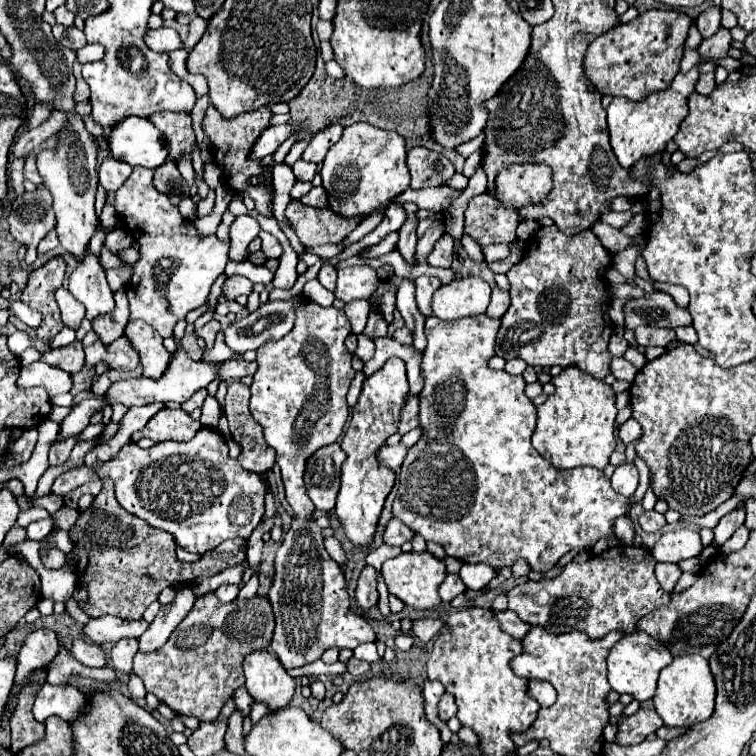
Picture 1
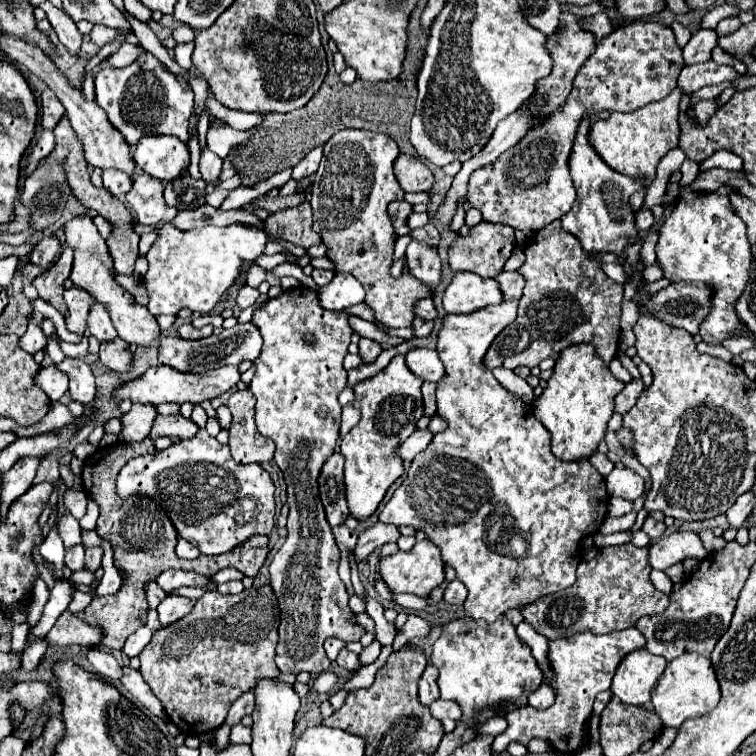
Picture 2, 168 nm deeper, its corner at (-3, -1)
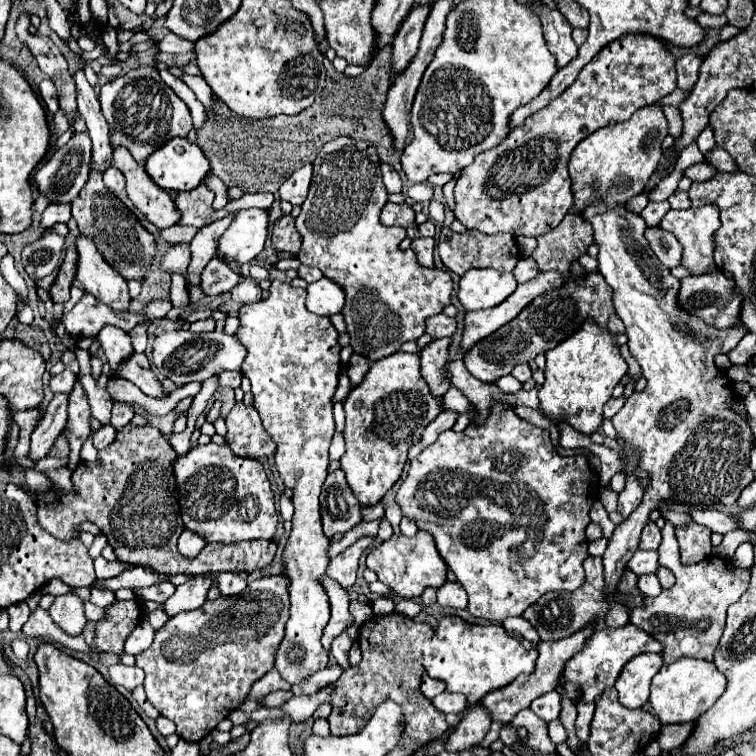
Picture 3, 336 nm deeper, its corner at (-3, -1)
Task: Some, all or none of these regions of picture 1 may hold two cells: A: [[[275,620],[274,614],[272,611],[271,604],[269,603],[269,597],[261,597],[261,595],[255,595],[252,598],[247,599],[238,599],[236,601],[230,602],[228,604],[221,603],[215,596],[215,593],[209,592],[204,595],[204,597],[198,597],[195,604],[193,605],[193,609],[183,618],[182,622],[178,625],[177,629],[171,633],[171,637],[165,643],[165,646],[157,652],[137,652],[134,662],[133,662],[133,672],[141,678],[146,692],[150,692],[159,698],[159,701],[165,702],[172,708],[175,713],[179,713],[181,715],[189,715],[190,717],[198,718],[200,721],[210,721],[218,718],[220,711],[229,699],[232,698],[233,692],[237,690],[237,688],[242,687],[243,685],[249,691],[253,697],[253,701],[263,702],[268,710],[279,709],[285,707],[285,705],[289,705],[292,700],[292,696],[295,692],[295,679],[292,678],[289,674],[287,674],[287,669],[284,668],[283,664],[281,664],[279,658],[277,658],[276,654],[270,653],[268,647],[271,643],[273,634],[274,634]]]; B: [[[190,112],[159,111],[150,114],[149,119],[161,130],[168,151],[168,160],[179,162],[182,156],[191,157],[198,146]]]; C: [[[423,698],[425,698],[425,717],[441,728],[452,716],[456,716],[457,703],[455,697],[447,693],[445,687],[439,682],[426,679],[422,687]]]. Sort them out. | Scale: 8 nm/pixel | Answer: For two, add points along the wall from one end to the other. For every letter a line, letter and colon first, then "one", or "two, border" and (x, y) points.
A: two, border (267, 647), (254, 649), (242, 659), (241, 667), (245, 678), (244, 685)
B: one
C: two, border (445, 690), (438, 699), (437, 705), (439, 718), (443, 722)

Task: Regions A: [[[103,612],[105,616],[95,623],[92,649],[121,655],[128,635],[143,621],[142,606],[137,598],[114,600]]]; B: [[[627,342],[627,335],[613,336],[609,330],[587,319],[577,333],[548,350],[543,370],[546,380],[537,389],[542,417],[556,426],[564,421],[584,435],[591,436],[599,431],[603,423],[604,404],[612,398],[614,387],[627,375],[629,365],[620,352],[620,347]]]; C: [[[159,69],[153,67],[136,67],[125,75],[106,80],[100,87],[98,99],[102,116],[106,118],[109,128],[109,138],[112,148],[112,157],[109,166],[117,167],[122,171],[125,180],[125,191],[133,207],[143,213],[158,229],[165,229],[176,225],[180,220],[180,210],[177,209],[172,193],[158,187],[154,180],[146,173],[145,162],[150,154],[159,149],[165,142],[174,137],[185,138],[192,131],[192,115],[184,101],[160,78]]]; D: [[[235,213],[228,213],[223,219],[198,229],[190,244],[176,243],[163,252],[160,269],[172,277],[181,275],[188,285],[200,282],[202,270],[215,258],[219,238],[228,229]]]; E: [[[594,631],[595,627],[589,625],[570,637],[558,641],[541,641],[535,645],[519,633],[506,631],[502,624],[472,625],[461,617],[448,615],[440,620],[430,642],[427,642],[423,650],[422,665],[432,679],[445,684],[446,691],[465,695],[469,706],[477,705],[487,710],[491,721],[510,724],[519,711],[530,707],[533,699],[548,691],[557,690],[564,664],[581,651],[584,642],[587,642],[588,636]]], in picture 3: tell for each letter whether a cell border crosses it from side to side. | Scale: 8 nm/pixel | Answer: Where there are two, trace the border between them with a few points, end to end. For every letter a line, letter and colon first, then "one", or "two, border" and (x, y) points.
A: one
B: one
C: two, border (111, 146), (122, 145), (137, 162), (144, 164)
D: two, border (189, 244), (191, 258), (187, 267), (188, 279)
E: two, border (536, 645), (538, 655), (530, 674), (520, 673), (509, 684), (488, 692), (476, 704)

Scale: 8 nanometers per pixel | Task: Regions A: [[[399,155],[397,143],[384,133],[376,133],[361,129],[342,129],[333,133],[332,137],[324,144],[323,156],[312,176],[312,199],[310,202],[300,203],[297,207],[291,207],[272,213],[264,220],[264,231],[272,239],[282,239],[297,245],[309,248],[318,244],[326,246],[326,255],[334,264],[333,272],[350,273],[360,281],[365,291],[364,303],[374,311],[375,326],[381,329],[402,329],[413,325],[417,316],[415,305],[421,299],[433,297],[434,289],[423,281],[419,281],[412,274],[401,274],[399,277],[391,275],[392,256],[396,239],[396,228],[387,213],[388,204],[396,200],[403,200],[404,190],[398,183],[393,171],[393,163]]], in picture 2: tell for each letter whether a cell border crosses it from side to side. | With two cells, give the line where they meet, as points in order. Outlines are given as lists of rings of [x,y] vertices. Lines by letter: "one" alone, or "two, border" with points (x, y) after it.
A: two, border (309, 203), (311, 209), (311, 228), (319, 236), (321, 243)

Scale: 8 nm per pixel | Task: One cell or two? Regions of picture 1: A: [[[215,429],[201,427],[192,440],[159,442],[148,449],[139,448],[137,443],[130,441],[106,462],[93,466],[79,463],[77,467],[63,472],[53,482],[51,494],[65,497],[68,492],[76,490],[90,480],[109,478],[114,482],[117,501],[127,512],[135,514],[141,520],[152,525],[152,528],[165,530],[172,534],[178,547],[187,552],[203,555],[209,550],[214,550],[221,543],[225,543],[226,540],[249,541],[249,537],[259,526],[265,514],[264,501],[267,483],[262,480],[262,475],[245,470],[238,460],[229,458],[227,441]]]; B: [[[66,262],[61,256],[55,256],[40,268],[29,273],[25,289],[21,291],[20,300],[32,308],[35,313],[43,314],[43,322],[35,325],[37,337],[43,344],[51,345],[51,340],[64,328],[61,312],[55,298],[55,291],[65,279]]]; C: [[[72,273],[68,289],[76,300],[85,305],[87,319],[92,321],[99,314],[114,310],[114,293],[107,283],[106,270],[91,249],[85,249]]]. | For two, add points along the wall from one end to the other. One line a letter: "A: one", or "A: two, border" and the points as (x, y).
A: one
B: one
C: one

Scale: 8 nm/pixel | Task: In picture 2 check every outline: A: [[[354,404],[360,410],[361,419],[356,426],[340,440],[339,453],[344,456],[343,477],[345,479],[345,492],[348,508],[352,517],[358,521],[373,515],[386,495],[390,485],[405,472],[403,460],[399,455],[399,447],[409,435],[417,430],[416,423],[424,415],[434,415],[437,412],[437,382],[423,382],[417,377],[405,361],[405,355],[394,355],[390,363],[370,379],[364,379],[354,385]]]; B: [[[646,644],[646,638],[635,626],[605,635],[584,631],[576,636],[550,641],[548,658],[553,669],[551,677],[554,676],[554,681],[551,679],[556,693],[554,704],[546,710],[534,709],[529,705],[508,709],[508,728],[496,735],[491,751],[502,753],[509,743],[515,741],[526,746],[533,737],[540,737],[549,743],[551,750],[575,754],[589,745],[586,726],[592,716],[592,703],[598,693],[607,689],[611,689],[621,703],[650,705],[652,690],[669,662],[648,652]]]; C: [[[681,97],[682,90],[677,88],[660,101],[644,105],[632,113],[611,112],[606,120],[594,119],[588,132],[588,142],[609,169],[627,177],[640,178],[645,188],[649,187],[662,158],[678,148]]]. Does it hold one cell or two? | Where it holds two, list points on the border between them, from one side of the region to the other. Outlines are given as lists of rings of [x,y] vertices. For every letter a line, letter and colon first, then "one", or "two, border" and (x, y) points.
A: two, border (423, 382), (420, 391), (424, 414)
B: two, border (644, 648), (633, 650), (620, 662), (611, 678), (611, 688)
C: one

